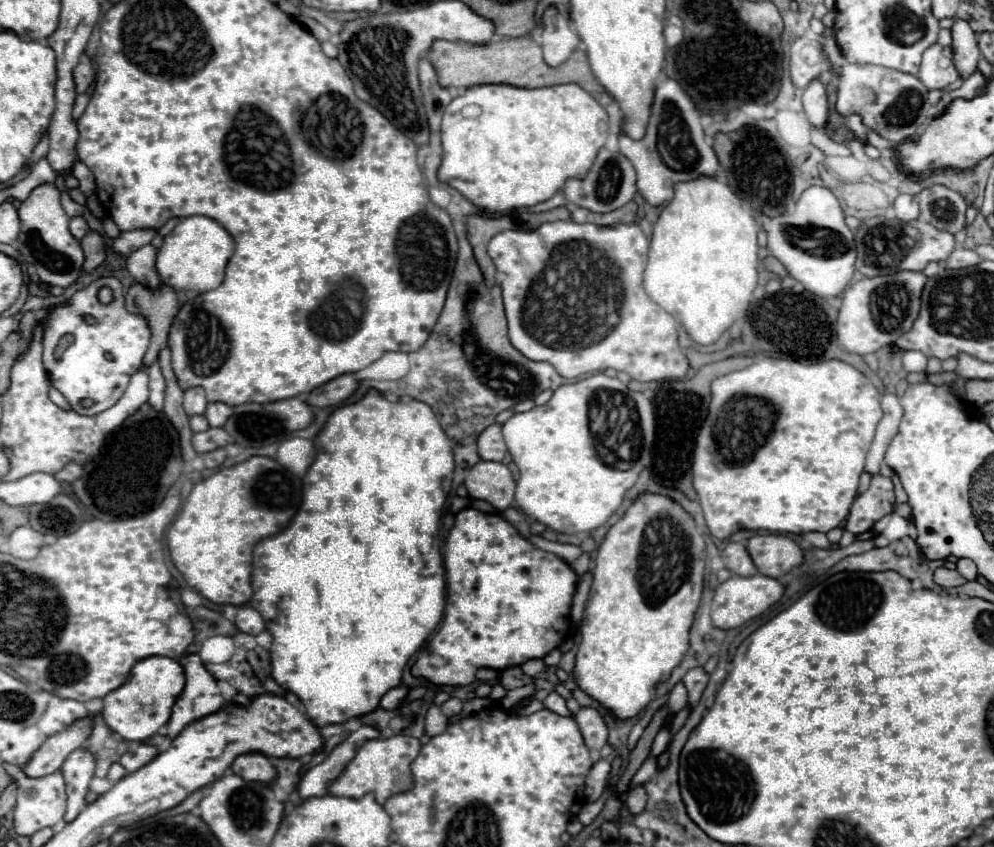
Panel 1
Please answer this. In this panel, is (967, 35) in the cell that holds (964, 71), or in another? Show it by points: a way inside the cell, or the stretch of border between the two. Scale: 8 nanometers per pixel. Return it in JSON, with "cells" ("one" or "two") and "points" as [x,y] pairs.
{"cells":"one","points":[[967,65]]}

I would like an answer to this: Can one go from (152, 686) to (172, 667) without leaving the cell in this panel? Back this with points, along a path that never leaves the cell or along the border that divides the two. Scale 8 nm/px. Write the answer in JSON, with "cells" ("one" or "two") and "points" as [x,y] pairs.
{"cells":"one","points":[[164,680]]}

